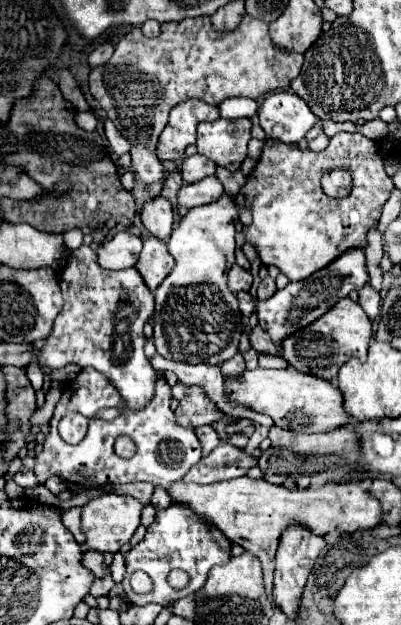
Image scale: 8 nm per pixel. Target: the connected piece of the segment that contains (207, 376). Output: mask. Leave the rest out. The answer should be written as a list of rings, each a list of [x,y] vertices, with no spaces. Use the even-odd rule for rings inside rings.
[[[156,353],[150,359],[150,365],[154,365],[154,369],[158,371],[174,371],[178,375],[178,379],[186,385],[200,385],[206,389],[206,393],[210,395],[210,399],[218,405],[218,409],[230,417],[238,417],[238,419],[250,419],[256,423],[270,423],[272,419],[268,415],[260,415],[244,405],[232,405],[224,393],[222,393],[222,373],[218,365],[208,365],[208,363],[200,363],[200,365],[190,365],[190,363],[178,363],[172,359],[164,359],[160,353]]]

